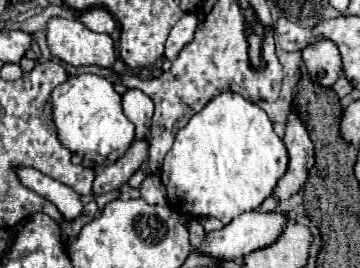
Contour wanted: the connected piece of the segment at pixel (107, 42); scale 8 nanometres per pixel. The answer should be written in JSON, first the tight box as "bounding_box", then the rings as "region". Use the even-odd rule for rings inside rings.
{"bounding_box":[46,18,116,68],"region":[[[52,18],[46,30],[52,56],[70,66],[112,68],[116,54],[110,34],[88,30],[80,20]]]}

